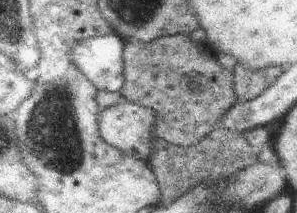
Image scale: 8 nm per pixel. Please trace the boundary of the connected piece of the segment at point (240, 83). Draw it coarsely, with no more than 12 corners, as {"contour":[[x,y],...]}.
{"contour":[[281,67],[233,73],[239,101],[252,100],[281,75]]}

